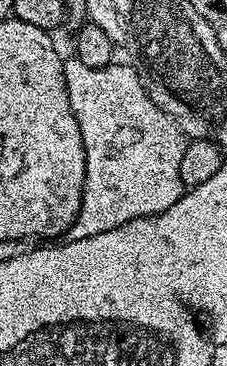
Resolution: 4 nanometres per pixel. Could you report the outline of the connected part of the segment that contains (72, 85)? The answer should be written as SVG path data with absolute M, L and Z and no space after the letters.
M71 58L63 66L69 106L79 123L85 150L83 197L79 216L69 229L74 238L89 238L142 216L158 216L185 191L179 171L187 137L149 98L144 77L119 63L94 68Z

